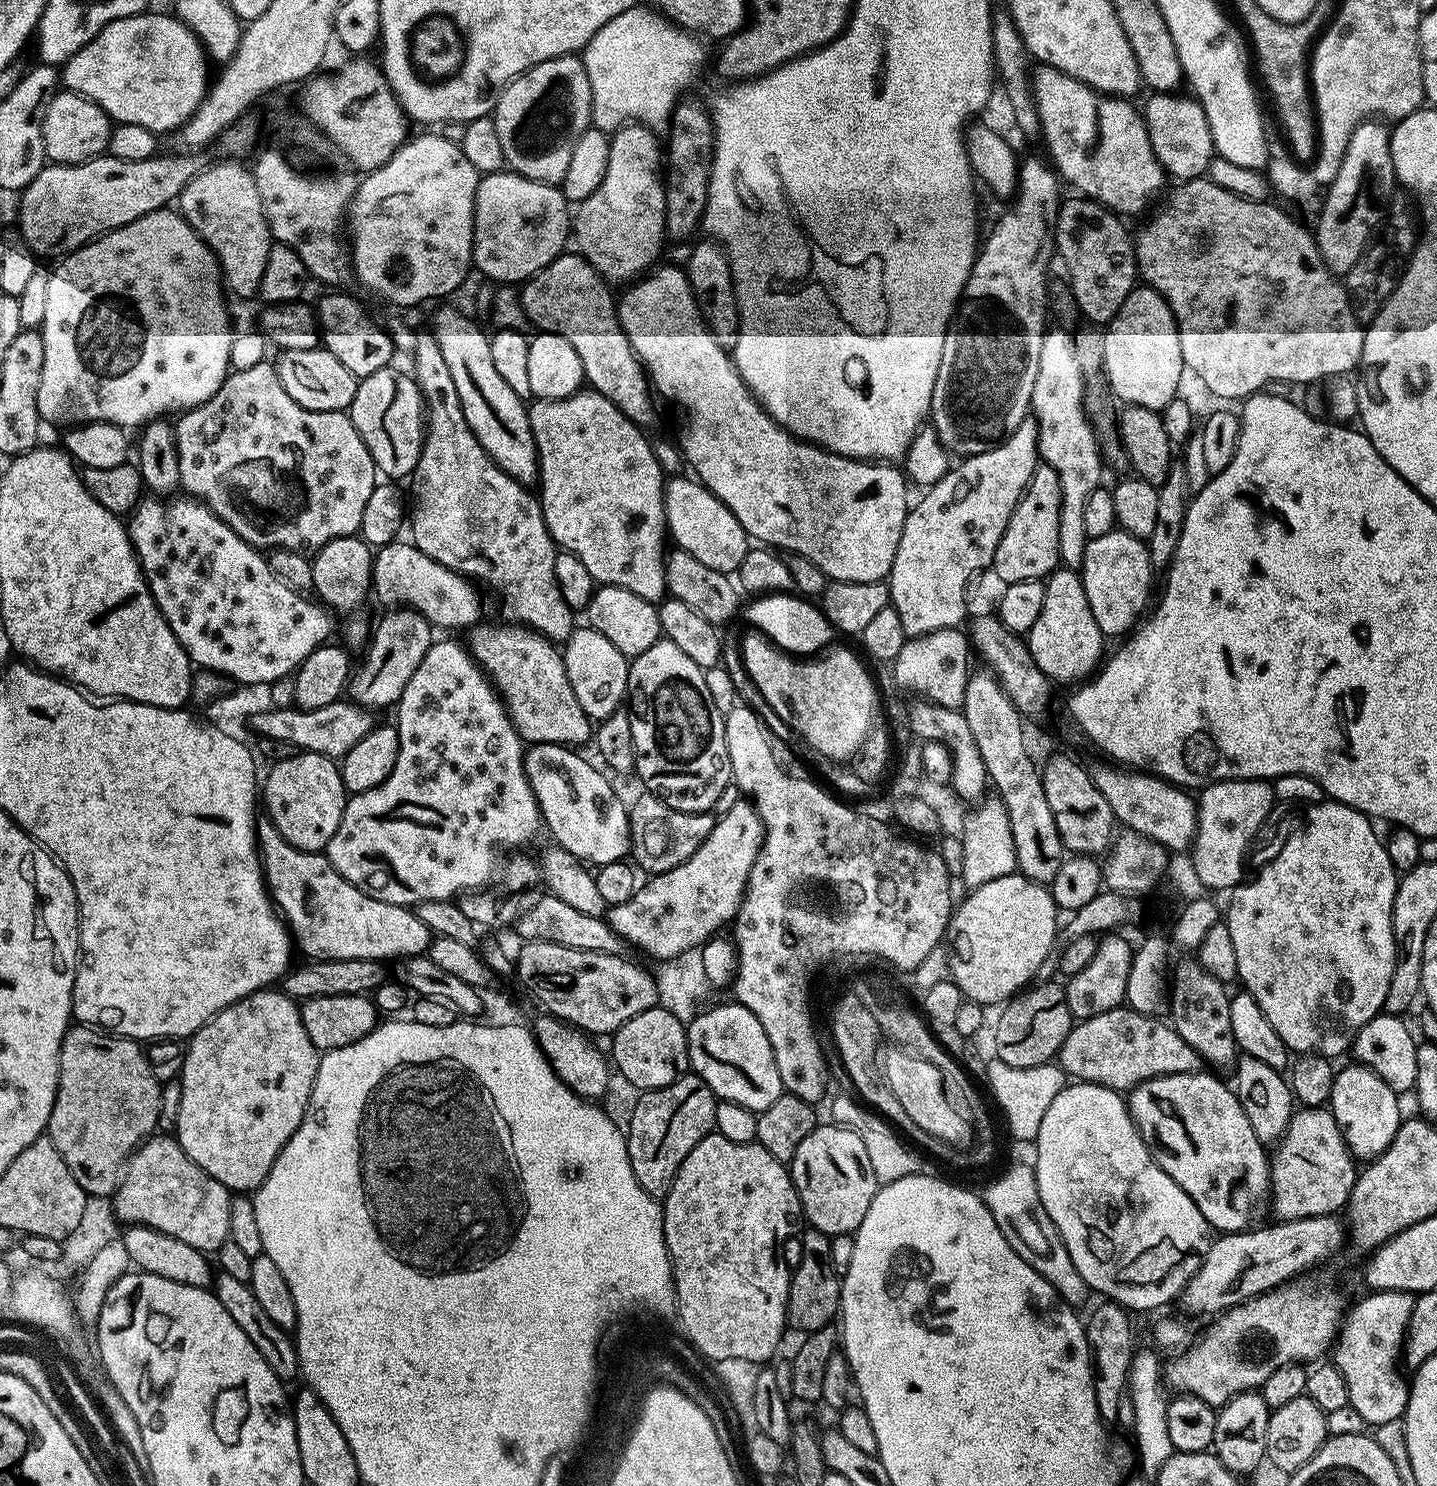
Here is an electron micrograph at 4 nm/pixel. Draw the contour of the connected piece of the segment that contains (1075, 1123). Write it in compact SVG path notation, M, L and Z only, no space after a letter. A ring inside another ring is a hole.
M1069 1083L1057 1094L1054 1102L1050 1103L1050 1108L1046 1110L1041 1129L1038 1130L1034 1141L1034 1147L1036 1147L1034 1167L1036 1178L1040 1181L1042 1206L1046 1206L1046 1214L1050 1214L1058 1234L1062 1234L1062 1242L1066 1242L1066 1250L1070 1250L1070 1259L1074 1261L1074 1266L1078 1266L1078 1274L1082 1274L1089 1289L1093 1293L1101 1292L1104 1295L1101 1297L1107 1298L1109 1301L1123 1304L1129 1310L1137 1308L1140 1312L1146 1311L1151 1304L1168 1304L1174 1298L1179 1297L1182 1289L1187 1286L1188 1279L1200 1269L1200 1263L1204 1261L1204 1256L1208 1253L1210 1229L1206 1218L1202 1218L1202 1210L1198 1210L1198 1206L1194 1206L1190 1194L1186 1194L1186 1190L1182 1190L1182 1186L1178 1186L1178 1182L1174 1182L1174 1178L1170 1178L1170 1174L1166 1174L1166 1170L1162 1170L1162 1166L1158 1166L1158 1162L1150 1154L1146 1142L1140 1137L1140 1131L1136 1129L1136 1123L1132 1121L1132 1116L1128 1112L1125 1097L1121 1093L1115 1092L1114 1089L1104 1088L1100 1084ZM1151 1248L1153 1258L1160 1260L1160 1272L1156 1268L1144 1272L1144 1260L1140 1256L1146 1255Z

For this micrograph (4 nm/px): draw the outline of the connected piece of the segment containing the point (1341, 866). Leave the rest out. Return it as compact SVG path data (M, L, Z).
M1331 798L1325 799L1319 804L1307 805L1303 809L1304 817L1293 818L1293 828L1291 822L1284 817L1284 811L1286 808L1283 803L1273 803L1270 814L1262 822L1254 841L1254 852L1268 861L1252 877L1249 875L1247 879L1231 889L1232 901L1229 902L1228 908L1226 904L1226 923L1230 930L1230 939L1234 942L1234 954L1237 955L1237 977L1239 983L1244 983L1241 985L1252 995L1254 1002L1258 1002L1258 1006L1262 1006L1262 1014L1266 1014L1270 1026L1274 1026L1278 1038L1282 1038L1282 1042L1289 1050L1296 1054L1317 1052L1320 1056L1337 1058L1336 1056L1342 1055L1343 1052L1347 1053L1351 1049L1358 1030L1362 1030L1362 1026L1366 1026L1366 1022L1370 1022L1370 1018L1381 1015L1386 1002L1386 990L1390 990L1390 974L1394 974L1392 903L1398 883L1398 872L1392 869L1392 864L1394 867L1400 868L1399 870L1407 870L1413 868L1415 864L1421 863L1419 858L1421 837L1414 835L1408 828L1397 827L1393 831L1396 833L1388 840L1387 852L1383 842L1376 837L1376 832L1372 829L1373 821L1369 817L1350 806L1338 804Z

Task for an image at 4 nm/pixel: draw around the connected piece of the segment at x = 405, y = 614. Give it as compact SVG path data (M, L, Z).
M393 608L383 614L385 616L381 618L377 628L375 625L366 645L368 657L358 664L350 677L352 703L372 710L391 709L399 704L402 690L406 690L406 682L410 682L414 670L422 666L422 658L426 658L426 650L430 650L434 642L432 623L413 608Z

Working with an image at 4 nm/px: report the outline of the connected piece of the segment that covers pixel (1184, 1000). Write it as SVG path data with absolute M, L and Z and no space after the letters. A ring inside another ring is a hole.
M1180 958L1170 980L1170 1023L1185 1042L1198 1050L1205 1065L1231 1069L1238 1059L1234 1030L1230 1030L1230 992L1226 984L1210 973L1196 958Z

